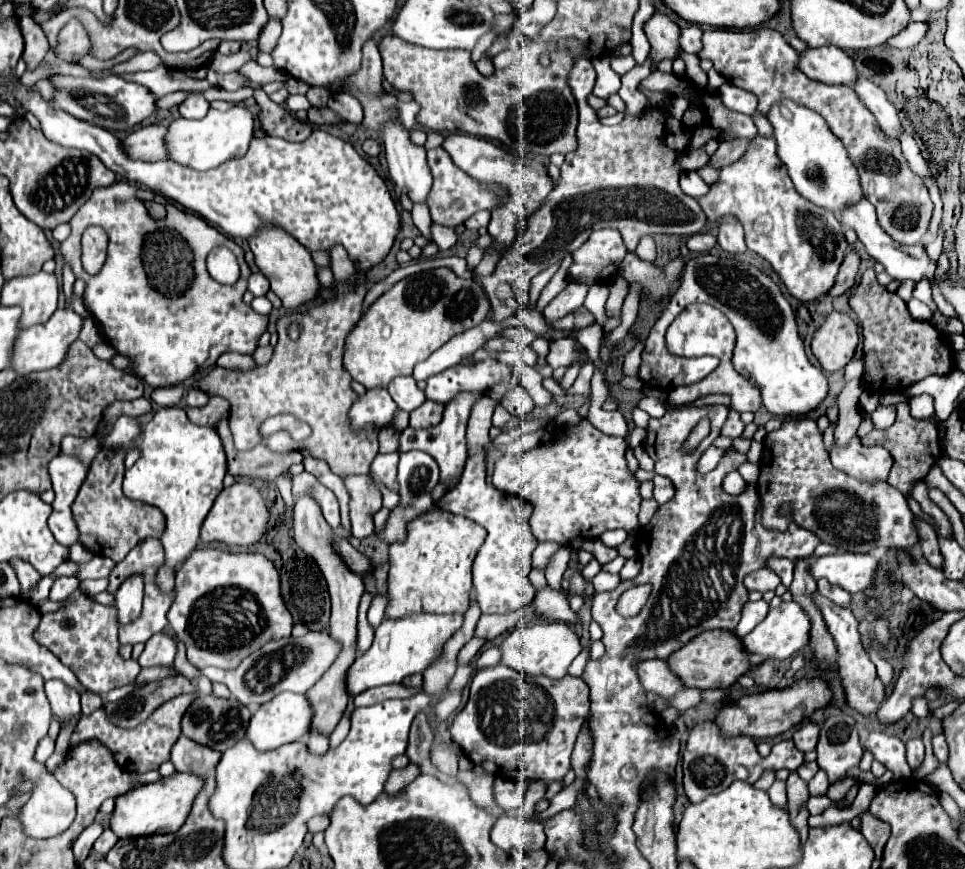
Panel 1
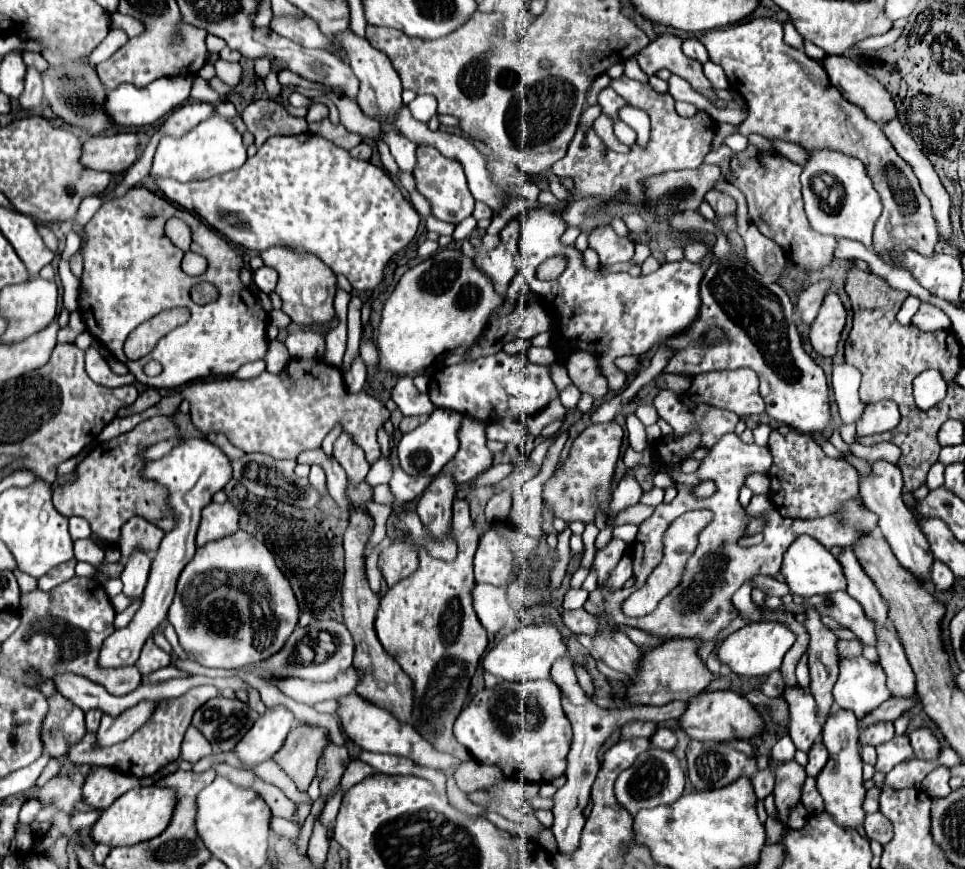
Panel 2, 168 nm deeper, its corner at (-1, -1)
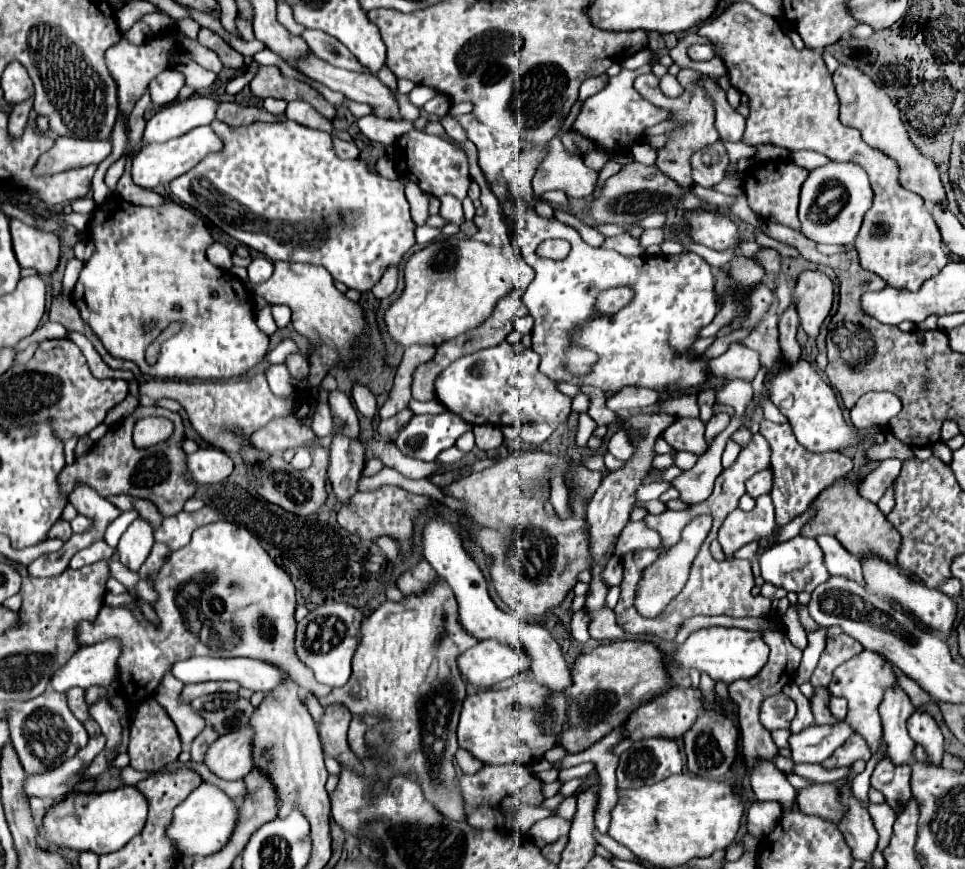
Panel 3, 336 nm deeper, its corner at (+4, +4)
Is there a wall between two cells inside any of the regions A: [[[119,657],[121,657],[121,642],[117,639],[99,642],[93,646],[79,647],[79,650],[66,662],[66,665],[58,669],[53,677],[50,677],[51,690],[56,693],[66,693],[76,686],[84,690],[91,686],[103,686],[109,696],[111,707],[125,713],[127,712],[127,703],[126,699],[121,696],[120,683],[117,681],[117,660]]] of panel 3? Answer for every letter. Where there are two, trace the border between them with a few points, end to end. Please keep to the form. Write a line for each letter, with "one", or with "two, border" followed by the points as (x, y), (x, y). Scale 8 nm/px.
A: one

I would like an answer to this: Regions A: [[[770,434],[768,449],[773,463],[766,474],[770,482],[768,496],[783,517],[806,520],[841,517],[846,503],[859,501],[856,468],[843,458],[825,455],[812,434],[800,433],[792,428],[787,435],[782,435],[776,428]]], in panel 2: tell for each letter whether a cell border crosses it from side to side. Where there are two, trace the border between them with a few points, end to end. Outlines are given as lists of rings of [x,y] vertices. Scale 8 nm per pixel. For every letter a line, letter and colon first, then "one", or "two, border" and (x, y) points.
A: one

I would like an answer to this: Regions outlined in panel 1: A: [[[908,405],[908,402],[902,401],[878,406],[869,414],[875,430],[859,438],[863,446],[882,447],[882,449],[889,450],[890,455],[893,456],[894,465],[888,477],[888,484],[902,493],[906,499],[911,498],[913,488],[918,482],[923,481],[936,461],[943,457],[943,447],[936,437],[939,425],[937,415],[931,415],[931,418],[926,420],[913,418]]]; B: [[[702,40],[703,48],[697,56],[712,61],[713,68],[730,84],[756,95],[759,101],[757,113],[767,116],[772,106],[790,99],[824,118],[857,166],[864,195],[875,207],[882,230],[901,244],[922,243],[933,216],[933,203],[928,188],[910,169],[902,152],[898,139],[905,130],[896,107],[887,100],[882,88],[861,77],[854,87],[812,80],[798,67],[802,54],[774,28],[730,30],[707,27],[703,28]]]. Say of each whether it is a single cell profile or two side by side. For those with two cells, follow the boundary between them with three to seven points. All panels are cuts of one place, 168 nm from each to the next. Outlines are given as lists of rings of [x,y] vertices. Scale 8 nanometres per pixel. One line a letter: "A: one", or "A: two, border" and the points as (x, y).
A: two, border (895, 404), (896, 414), (894, 421), (885, 429), (875, 430)
B: two, border (853, 87), (853, 91), (874, 116), (878, 127), (887, 136), (897, 140)

